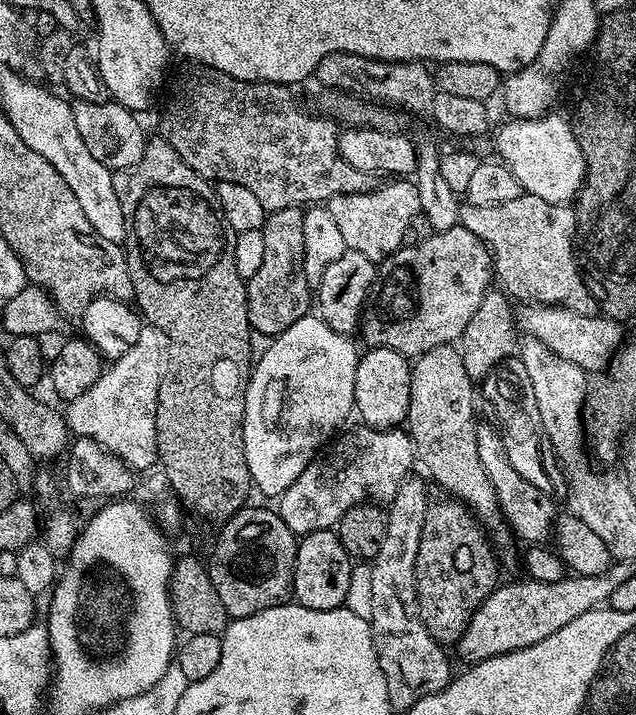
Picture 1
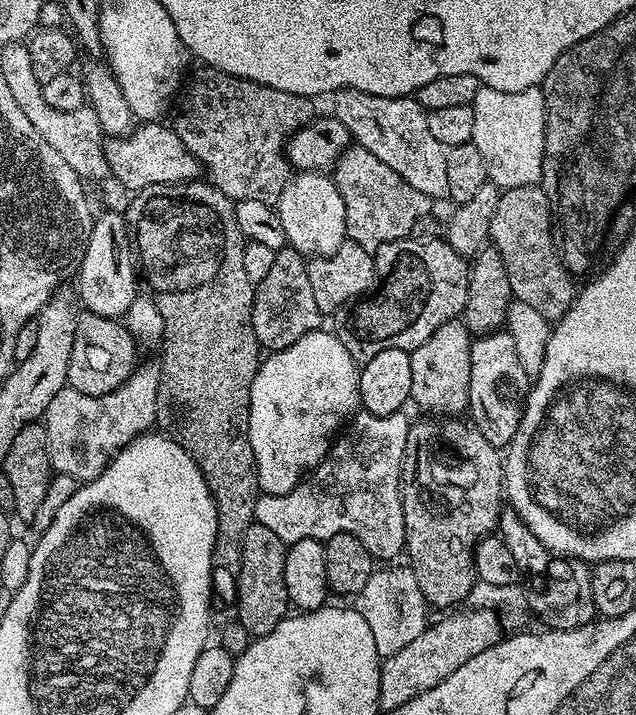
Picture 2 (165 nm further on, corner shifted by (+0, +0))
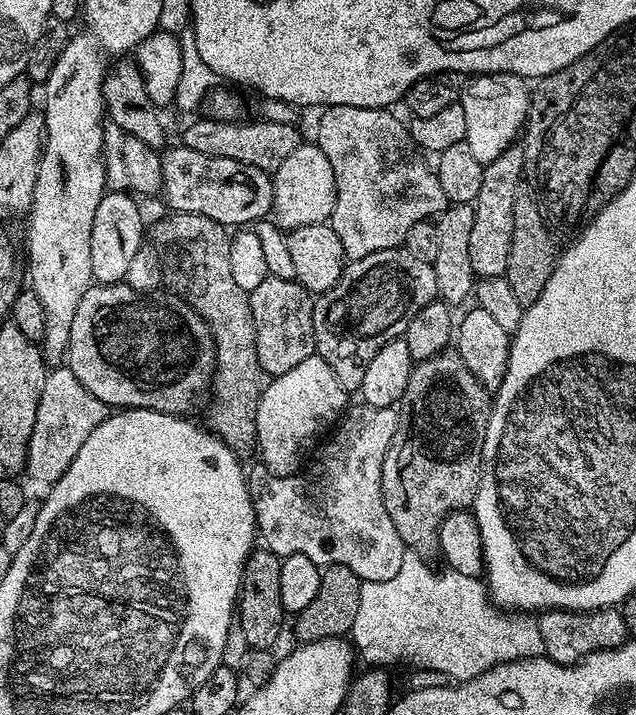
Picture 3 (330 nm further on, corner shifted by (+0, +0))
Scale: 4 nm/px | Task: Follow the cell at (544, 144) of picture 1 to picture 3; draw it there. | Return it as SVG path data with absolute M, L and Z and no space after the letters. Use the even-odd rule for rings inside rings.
M512 72L476 74L463 85L459 104L466 110L466 140L478 162L494 162L508 148L517 143L528 119L530 88L525 77Z

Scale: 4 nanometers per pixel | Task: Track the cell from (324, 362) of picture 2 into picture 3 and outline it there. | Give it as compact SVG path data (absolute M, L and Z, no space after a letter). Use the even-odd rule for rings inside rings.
M315 354L306 358L306 362L298 362L298 366L294 366L294 370L286 370L286 374L271 377L263 385L258 402L256 442L258 453L260 452L259 459L275 476L295 476L297 472L301 471L303 464L300 463L303 462L304 455L316 443L318 443L317 445L321 443L320 435L324 431L327 433L341 419L342 413L349 403L347 400L350 400L349 393L345 392L344 387L338 382L338 378L334 378L334 370L330 370L328 363Z

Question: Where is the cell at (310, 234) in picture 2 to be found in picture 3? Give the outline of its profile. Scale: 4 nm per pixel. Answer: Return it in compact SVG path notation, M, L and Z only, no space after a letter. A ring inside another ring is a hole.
M315 142L300 143L294 154L290 154L290 158L286 158L286 162L282 162L282 166L271 173L271 177L274 190L271 215L279 228L291 230L298 226L314 226L331 221L336 201L334 170L330 170L326 154L322 154Z

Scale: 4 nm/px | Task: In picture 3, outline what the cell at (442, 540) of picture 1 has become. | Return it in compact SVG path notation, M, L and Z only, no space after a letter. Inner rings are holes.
M455 350L442 351L436 356L419 361L413 367L410 374L410 382L406 382L406 390L402 394L398 405L396 413L398 426L396 427L396 433L390 442L390 450L386 454L386 462L382 462L382 498L386 502L386 514L390 514L390 522L394 522L394 530L398 530L398 534L402 538L404 545L414 550L418 556L432 558L433 555L435 557L440 546L440 527L442 526L442 522L452 512L463 512L471 509L476 497L476 491L480 485L480 473L482 471L480 446L484 442L489 411L489 389L484 388L482 382L478 382L478 378L474 378L474 374L470 374L470 366L466 366L464 359Z

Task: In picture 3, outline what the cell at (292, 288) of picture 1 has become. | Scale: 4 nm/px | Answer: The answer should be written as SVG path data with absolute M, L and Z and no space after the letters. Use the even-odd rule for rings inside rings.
M268 276L254 291L248 293L256 331L256 349L261 373L269 377L294 370L298 362L306 362L316 351L314 342L313 293L307 292L296 280Z

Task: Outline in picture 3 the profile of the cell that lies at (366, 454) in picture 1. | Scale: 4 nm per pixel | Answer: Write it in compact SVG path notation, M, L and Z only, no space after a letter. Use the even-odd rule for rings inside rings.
M361 403L359 407L349 407L347 409L346 415L339 421L338 427L331 433L331 436L333 435L332 441L328 445L326 445L327 443L323 445L323 448L325 447L324 457L309 472L301 470L295 476L275 476L263 462L256 462L256 465L253 468L249 467L246 472L248 493L250 494L250 502L254 506L259 539L262 541L263 547L269 548L274 555L283 558L290 554L306 554L306 558L310 558L310 562L321 566L329 564L346 566L350 570L354 570L354 574L358 574L358 578L362 582L366 580L370 582L386 582L386 578L394 578L394 574L398 574L406 551L406 546L402 542L398 530L394 530L394 522L390 522L390 514L386 514L386 502L382 498L382 462L386 462L386 454L390 450L390 442L394 438L396 427L398 426L397 409L395 407L371 408L366 403Z

